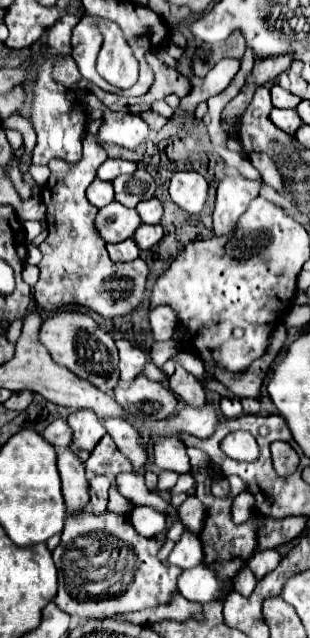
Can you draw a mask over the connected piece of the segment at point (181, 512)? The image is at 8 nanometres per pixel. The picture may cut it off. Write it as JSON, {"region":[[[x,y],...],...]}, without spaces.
{"region":[[[189,496],[187,500],[176,509],[177,517],[194,532],[201,531],[206,517],[206,509],[196,496]]]}

